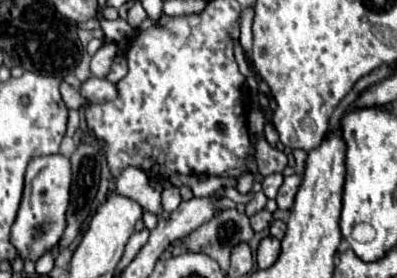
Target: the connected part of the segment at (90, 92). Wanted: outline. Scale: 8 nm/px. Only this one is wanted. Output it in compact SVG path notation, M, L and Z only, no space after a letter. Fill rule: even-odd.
M96 76L82 82L78 92L86 100L86 104L108 102L108 100L114 100L118 96L118 90L116 90L116 86L112 82L108 82L106 78L96 78Z

